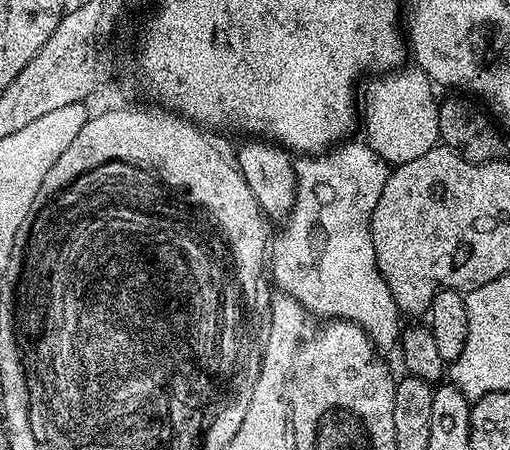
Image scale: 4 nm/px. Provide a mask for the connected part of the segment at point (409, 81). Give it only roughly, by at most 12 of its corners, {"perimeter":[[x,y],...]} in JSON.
{"perimeter":[[402,66],[363,88],[369,148],[390,166],[438,147],[429,75]]}

